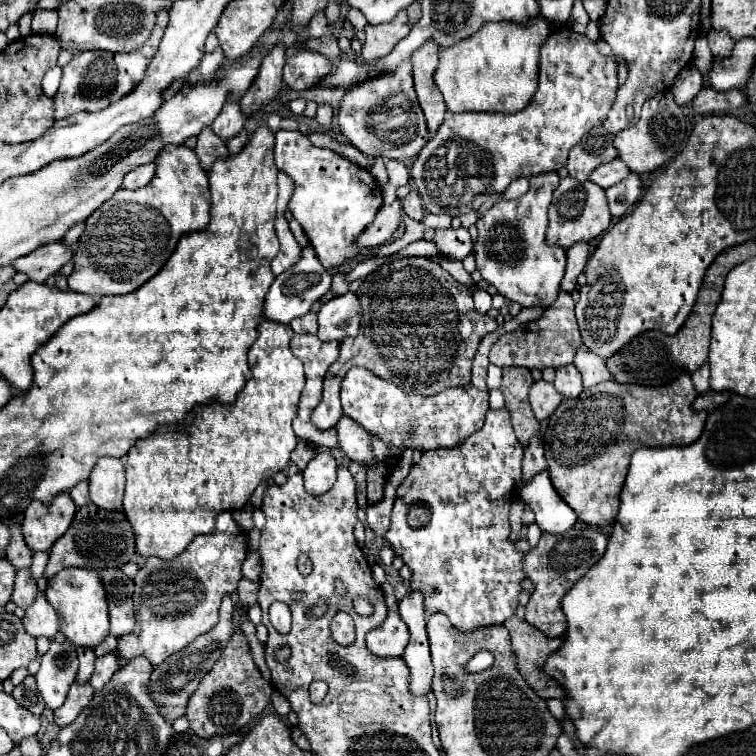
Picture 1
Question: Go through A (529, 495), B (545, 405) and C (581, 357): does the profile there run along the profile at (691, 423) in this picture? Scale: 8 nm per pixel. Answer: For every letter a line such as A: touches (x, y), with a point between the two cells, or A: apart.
A: touches (560, 495)
B: touches (556, 407)
C: touches (598, 383)

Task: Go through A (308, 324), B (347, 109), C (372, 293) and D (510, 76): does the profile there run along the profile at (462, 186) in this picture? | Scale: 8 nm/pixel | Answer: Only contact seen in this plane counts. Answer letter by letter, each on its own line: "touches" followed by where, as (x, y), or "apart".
A: apart
B: touches (425, 146)
C: apart
D: touches (530, 99)

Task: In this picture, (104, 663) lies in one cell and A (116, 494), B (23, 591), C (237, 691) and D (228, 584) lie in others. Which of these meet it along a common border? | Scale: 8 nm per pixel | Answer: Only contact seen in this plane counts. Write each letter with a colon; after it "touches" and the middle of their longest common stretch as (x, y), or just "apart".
A: apart
B: apart
C: apart
D: touches (117, 657)

